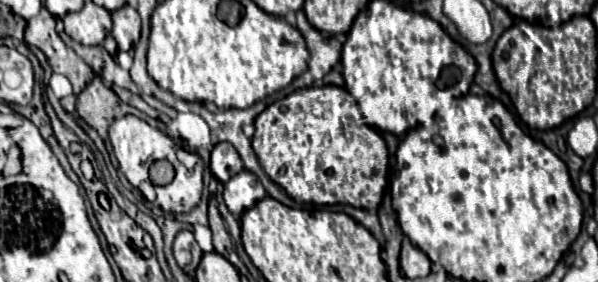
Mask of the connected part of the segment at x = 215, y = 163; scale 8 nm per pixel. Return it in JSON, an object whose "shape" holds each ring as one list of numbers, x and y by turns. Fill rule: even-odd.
{"shape":[[220,142,214,146,212,150,212,162,210,162,212,174,220,180,226,182,230,180,234,174,238,174,238,170,244,168,242,158,238,156,236,148,230,142]]}

